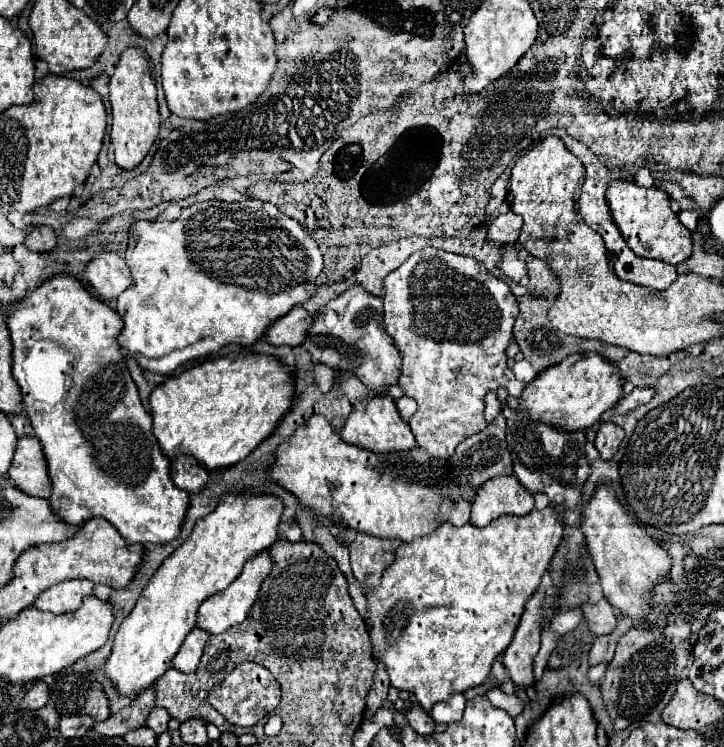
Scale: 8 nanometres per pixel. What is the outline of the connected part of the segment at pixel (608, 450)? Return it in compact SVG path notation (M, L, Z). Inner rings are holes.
M611 421L601 423L597 437L595 437L595 447L597 447L601 459L611 459L619 447L619 443L623 441L623 437L625 437L623 429L619 429L615 423L611 423Z

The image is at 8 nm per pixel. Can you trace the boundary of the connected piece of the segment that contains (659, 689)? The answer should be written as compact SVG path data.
M631 627L617 643L615 657L609 661L605 677L601 681L601 695L605 709L615 731L639 725L649 711L663 699L669 683L675 681L675 657L671 643L661 637L661 633L647 633L645 629Z

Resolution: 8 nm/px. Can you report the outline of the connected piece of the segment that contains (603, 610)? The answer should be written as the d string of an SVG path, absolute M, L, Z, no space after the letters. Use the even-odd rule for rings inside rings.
M601 599L599 603L593 603L593 605L583 603L583 613L589 623L589 629L595 635L607 635L607 633L611 633L611 629L617 627L617 615L605 599Z

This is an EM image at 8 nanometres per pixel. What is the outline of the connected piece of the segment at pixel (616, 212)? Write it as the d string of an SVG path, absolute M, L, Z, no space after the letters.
M617 179L607 187L607 203L617 229L635 255L661 259L669 265L679 265L691 255L691 233L679 223L671 199L663 189L639 187L633 181Z

